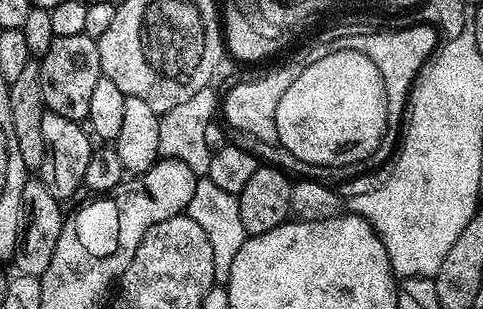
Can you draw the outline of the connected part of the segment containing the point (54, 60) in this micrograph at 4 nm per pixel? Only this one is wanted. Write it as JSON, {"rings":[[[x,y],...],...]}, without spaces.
{"rings":[[[85,33],[54,37],[51,47],[47,47],[47,55],[43,55],[39,60],[41,62],[39,83],[43,87],[46,110],[55,115],[63,115],[63,119],[84,122],[89,116],[95,83],[99,83],[103,75],[96,40]]]}

